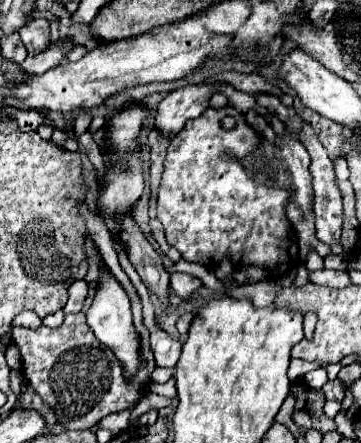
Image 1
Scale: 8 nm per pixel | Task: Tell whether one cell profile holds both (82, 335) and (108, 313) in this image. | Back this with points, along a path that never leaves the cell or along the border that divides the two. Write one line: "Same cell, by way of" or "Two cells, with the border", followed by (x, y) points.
Two cells, with the border (86, 314), (87, 324), (93, 330), (97, 340), (100, 340), (101, 344), (105, 344), (106, 347), (111, 348), (114, 355), (117, 355), (117, 358)

